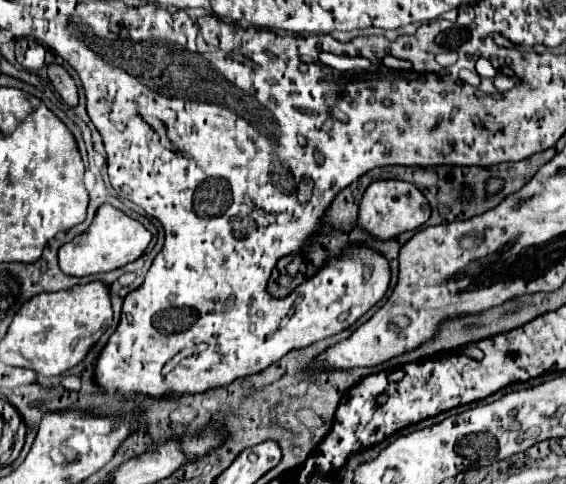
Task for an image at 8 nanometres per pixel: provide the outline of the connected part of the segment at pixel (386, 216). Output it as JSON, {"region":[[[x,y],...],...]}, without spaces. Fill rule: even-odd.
{"region":[[[374,181],[366,191],[358,207],[358,227],[362,227],[370,237],[378,241],[388,241],[404,231],[414,231],[424,225],[430,217],[430,205],[426,197],[406,181]]]}

